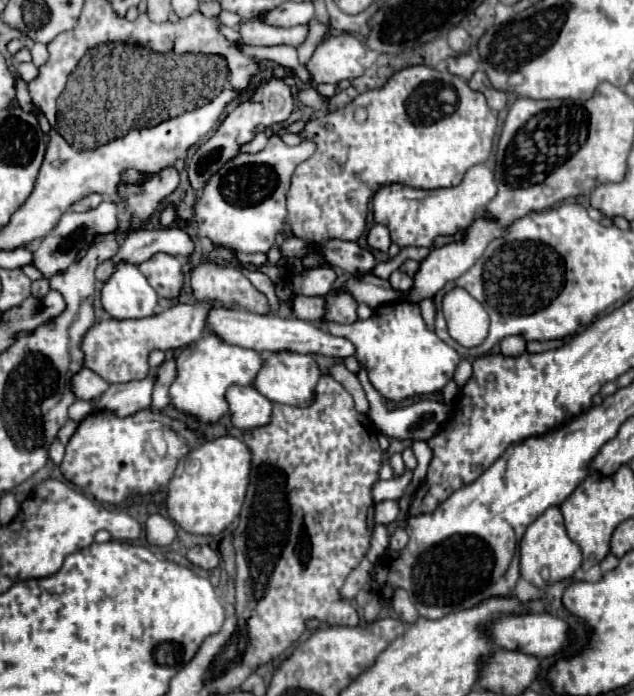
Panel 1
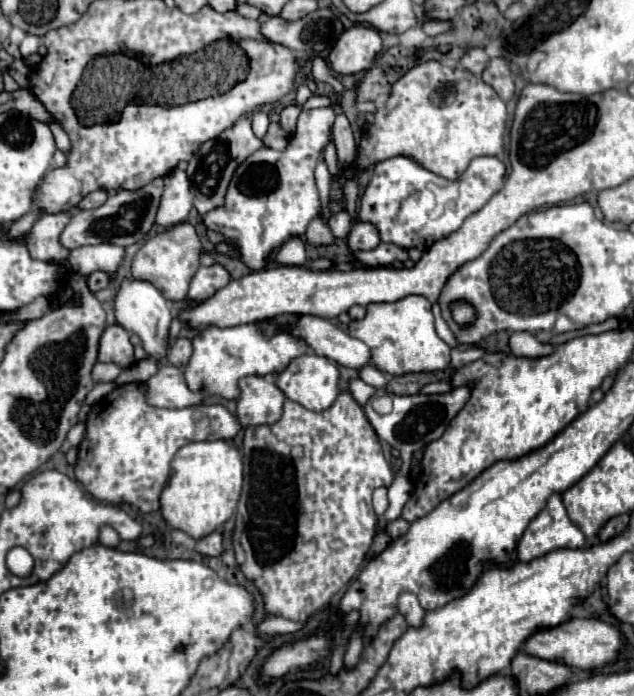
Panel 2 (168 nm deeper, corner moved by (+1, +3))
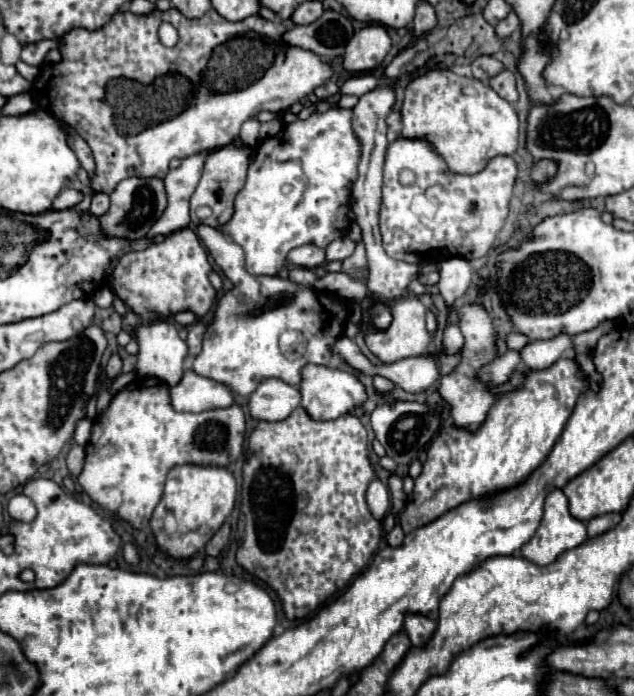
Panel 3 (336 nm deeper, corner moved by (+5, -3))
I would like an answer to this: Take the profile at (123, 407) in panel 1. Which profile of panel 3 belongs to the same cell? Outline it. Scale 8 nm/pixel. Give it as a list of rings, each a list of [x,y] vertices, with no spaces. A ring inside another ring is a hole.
[[[188,370],[182,382],[170,388],[170,396],[172,406],[180,412],[202,412],[234,404],[234,392],[226,384],[198,376],[194,370]]]

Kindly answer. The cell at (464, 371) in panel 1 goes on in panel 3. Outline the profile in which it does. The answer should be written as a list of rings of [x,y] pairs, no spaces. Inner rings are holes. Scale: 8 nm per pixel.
[[[514,332],[514,334],[510,334],[508,336],[508,348],[510,350],[522,350],[526,344],[530,344],[532,340],[528,338],[528,336],[524,336],[524,334],[520,334],[520,332]]]

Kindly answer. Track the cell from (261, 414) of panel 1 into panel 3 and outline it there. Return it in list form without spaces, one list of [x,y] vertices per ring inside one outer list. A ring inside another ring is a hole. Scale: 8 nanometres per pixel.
[[[264,380],[250,396],[250,414],[256,420],[278,422],[290,416],[294,408],[300,406],[302,394],[296,386],[286,384],[284,380]]]

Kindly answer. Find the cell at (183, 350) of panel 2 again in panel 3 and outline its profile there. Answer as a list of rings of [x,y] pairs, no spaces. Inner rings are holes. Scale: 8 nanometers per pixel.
[[[196,322],[188,328],[188,336],[186,336],[186,342],[188,342],[188,348],[190,348],[190,356],[198,354],[200,348],[202,348],[202,338],[204,338],[204,332],[206,332],[208,324],[204,322]]]

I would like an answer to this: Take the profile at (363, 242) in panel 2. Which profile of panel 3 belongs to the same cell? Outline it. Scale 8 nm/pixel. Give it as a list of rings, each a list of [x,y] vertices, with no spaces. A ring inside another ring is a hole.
[[[344,236],[344,238],[338,238],[338,240],[334,240],[334,242],[328,244],[328,248],[326,248],[326,260],[328,262],[330,260],[344,260],[352,252],[354,252],[354,242],[348,236]]]

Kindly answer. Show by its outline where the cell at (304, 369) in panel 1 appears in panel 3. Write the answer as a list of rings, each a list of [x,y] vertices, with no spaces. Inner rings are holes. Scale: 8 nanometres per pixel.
[[[308,364],[302,368],[300,392],[302,392],[302,408],[308,410],[314,420],[334,420],[334,418],[348,414],[354,408],[362,406],[368,398],[366,388],[358,380],[358,376],[354,376],[352,372],[344,372],[344,370],[336,370],[336,368],[328,368],[328,366],[318,366],[318,364]]]

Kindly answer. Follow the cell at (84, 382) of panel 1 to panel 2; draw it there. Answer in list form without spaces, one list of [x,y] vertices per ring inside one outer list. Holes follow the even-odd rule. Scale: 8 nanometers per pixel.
[[[98,362],[94,366],[94,370],[92,370],[92,378],[94,378],[96,384],[98,382],[114,382],[120,372],[122,372],[122,368],[118,368],[116,364],[102,364],[102,362]]]

